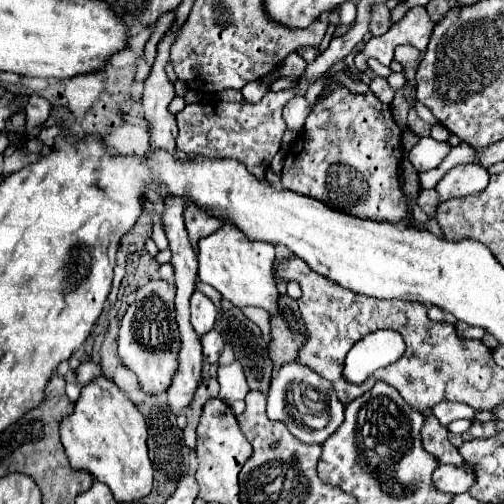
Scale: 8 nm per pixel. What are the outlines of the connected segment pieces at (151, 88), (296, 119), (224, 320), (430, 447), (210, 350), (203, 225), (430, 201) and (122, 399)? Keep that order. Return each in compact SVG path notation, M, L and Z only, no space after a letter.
M171 31L171 35L165 33L165 37L161 39L161 43L157 45L157 59L155 59L155 63L153 63L151 75L145 79L145 89L143 89L141 105L143 105L143 117L147 119L149 129L151 129L151 149L153 149L153 151L163 149L163 151L171 153L173 157L183 157L183 155L177 151L177 147L175 147L175 135L177 135L175 117L167 111L171 99L175 97L175 91L173 91L171 81L169 81L167 75L165 75L165 65L169 63L169 47L171 47L171 43L175 41L175 35L177 35L177 31Z
M293 97L291 101L287 101L283 105L283 119L287 123L287 127L299 131L305 123L305 117L311 113L311 109L307 107L307 101L303 97Z
M233 307L221 317L221 333L225 335L227 343L233 345L235 357L243 363L249 389L267 393L273 363L267 355L267 347L263 345L261 329L249 321L241 309Z
M427 417L425 423L423 423L423 429L421 429L421 435L423 435L423 447L437 457L439 463L451 463L451 465L461 465L463 457L461 453L457 451L457 447L451 445L449 441L449 431L447 427L443 427L437 417Z
M211 329L207 335L201 337L201 345L203 345L203 357L211 363L217 365L221 353L223 353L223 337L217 329Z
M189 201L187 209L185 209L185 227L189 233L189 241L195 247L199 239L211 235L213 231L217 231L223 225L223 219L213 217L209 213L205 213L203 209L199 209L193 201Z
M421 189L419 191L419 197L417 197L417 205L429 215L429 217L435 217L435 211L437 211L437 193L433 189Z
M99 377L81 389L81 397L75 403L75 411L61 423L61 441L67 457L75 469L89 471L97 481L105 483L117 503L141 501L153 491L153 467L147 455L147 427L139 409L117 389L117 385L105 377Z

